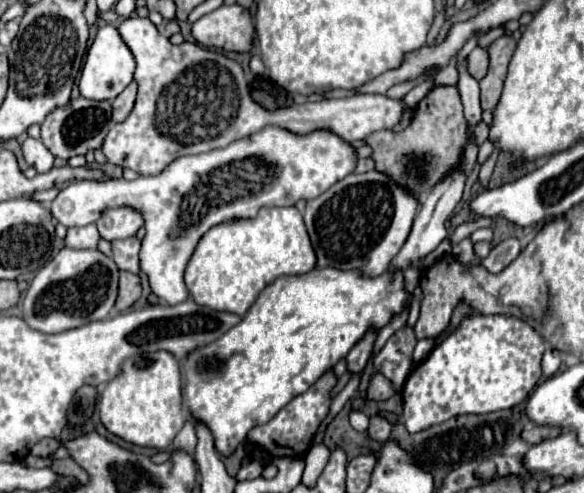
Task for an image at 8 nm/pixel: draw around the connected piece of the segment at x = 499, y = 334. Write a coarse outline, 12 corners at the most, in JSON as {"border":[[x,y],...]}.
{"border":[[469,315],[405,381],[409,433],[523,403],[543,337]]}

